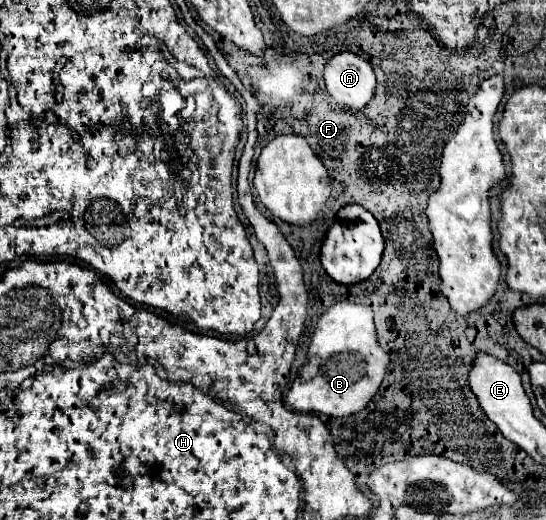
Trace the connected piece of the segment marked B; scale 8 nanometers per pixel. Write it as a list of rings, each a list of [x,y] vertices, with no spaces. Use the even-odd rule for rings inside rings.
[[[337,302],[317,322],[311,336],[311,354],[321,356],[319,374],[307,382],[293,382],[287,392],[287,404],[295,412],[349,416],[361,412],[377,394],[389,368],[389,354],[379,346],[373,312],[369,306],[353,302]]]

